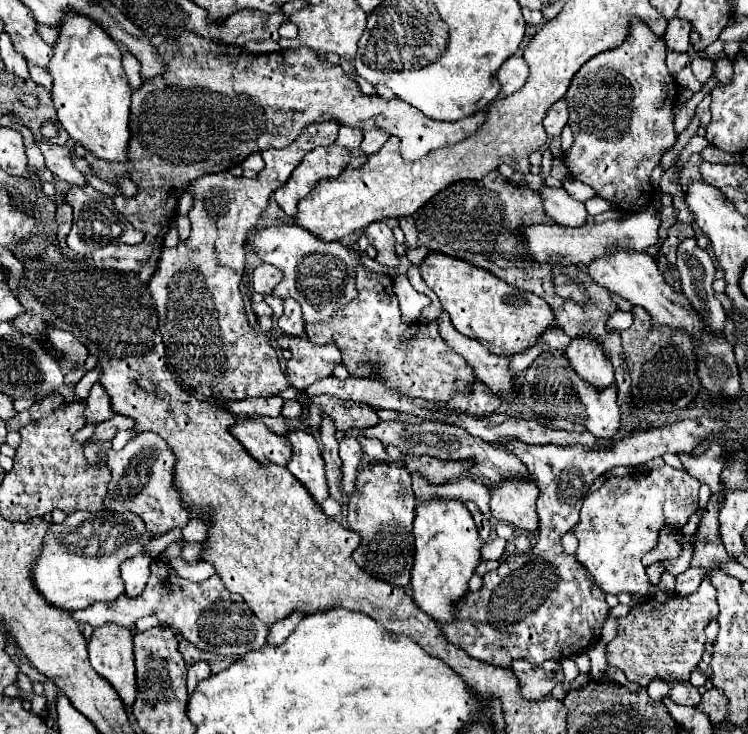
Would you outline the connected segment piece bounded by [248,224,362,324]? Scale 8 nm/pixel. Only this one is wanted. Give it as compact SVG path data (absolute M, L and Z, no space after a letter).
M270 226L262 228L248 240L248 246L260 256L260 260L282 270L282 282L274 288L272 296L292 296L304 314L306 324L324 322L334 312L342 310L344 304L358 296L356 290L356 266L362 264L362 254L340 242L324 242L302 226Z

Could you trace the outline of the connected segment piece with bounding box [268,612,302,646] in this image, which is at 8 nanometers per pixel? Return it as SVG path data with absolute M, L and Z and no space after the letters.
M296 612L296 614L290 614L288 618L284 618L282 622L272 624L270 632L268 632L268 644L280 646L296 630L296 626L300 624L300 620L302 620L302 614Z

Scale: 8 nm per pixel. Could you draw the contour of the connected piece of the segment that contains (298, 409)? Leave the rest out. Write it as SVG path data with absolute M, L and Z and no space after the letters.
M288 400L284 404L284 410L282 410L282 416L284 418L300 418L304 412L304 406L298 402L298 400Z

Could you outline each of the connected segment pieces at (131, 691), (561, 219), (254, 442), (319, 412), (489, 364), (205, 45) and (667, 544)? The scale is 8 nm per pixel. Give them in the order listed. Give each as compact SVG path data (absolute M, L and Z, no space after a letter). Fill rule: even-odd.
M104 624L94 628L90 640L88 640L88 654L92 668L106 678L122 698L124 706L130 708L136 698L136 676L134 676L134 654L132 654L132 634L128 628L118 624Z
M542 186L538 190L544 212L560 226L582 226L588 222L588 212L582 202L576 202L564 188Z
M236 418L230 430L260 462L274 462L284 466L292 454L288 440L280 434L274 434L260 418Z
M326 394L308 398L308 406L306 406L306 412L302 418L306 418L310 428L318 428L324 412L334 418L334 424L340 432L346 432L350 428L368 428L368 426L376 426L380 422L380 418L372 406L346 402L346 400L340 400L334 396L326 396Z
M442 310L438 316L438 332L446 340L452 350L456 350L464 360L472 366L476 372L476 378L486 382L492 392L508 396L512 392L512 372L508 370L508 358L506 356L496 356L488 352L480 342L460 334L452 322L450 316Z
M188 32L180 34L180 48L160 44L158 56L164 62L164 72L158 78L156 76L144 78L142 86L132 94L128 158L124 162L110 162L94 156L92 152L86 152L84 156L94 174L116 188L114 196L116 210L122 212L136 230L142 230L146 238L142 244L136 246L112 242L108 244L108 250L106 248L100 250L100 254L98 256L94 254L94 258L90 256L78 258L74 254L76 260L82 260L94 268L136 274L136 278L144 284L148 284L156 272L158 258L162 254L162 240L170 230L170 222L178 214L178 198L186 192L188 184L194 182L196 178L202 178L202 174L224 172L234 166L240 166L244 158L248 158L252 152L260 152L266 148L284 148L292 144L310 124L316 122L332 120L358 130L384 128L392 136L400 138L402 158L412 162L422 158L430 150L438 150L468 138L486 118L484 112L478 112L464 120L438 122L424 116L420 110L398 98L386 102L378 96L364 96L358 84L352 82L340 66L332 66L330 62L316 62L316 54L312 54L312 50L278 50L272 54L252 54L240 46L204 42L204 38L200 38L198 34ZM120 178L130 178L138 188L138 194L132 198L122 196L118 192Z
M664 528L660 532L660 538L658 538L658 544L654 546L654 550L650 554L646 554L642 558L642 564L644 566L650 566L654 562L664 562L664 560L672 560L672 558L678 558L680 556L680 550L682 546L676 542L676 538L670 538L670 536L662 536L662 534L676 534L680 530L674 530L674 528Z

